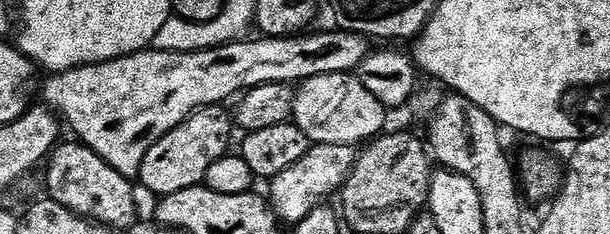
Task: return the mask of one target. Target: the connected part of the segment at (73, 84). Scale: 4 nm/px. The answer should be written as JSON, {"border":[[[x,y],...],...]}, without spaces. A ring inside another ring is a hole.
{"border":[[[314,31],[312,34],[298,34],[292,38],[245,38],[240,42],[233,42],[237,44],[221,42],[202,52],[146,50],[136,52],[134,56],[124,56],[102,64],[85,64],[82,68],[72,68],[60,74],[50,75],[45,84],[44,103],[61,117],[68,131],[70,128],[77,135],[74,137],[86,148],[102,156],[111,167],[119,170],[119,174],[137,178],[140,177],[141,163],[147,150],[151,150],[151,146],[155,146],[159,138],[175,130],[175,126],[179,126],[198,110],[224,105],[228,96],[236,97],[255,86],[292,85],[294,82],[310,80],[323,74],[356,73],[357,67],[370,51],[370,41],[357,32],[332,31]]]}

